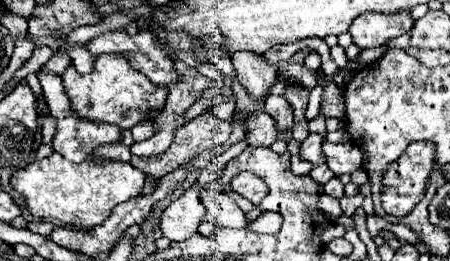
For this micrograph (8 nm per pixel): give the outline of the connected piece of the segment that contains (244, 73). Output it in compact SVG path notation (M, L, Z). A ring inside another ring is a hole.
M237 52L233 56L233 66L237 68L237 78L251 100L263 100L275 82L277 66L267 64L261 54Z

